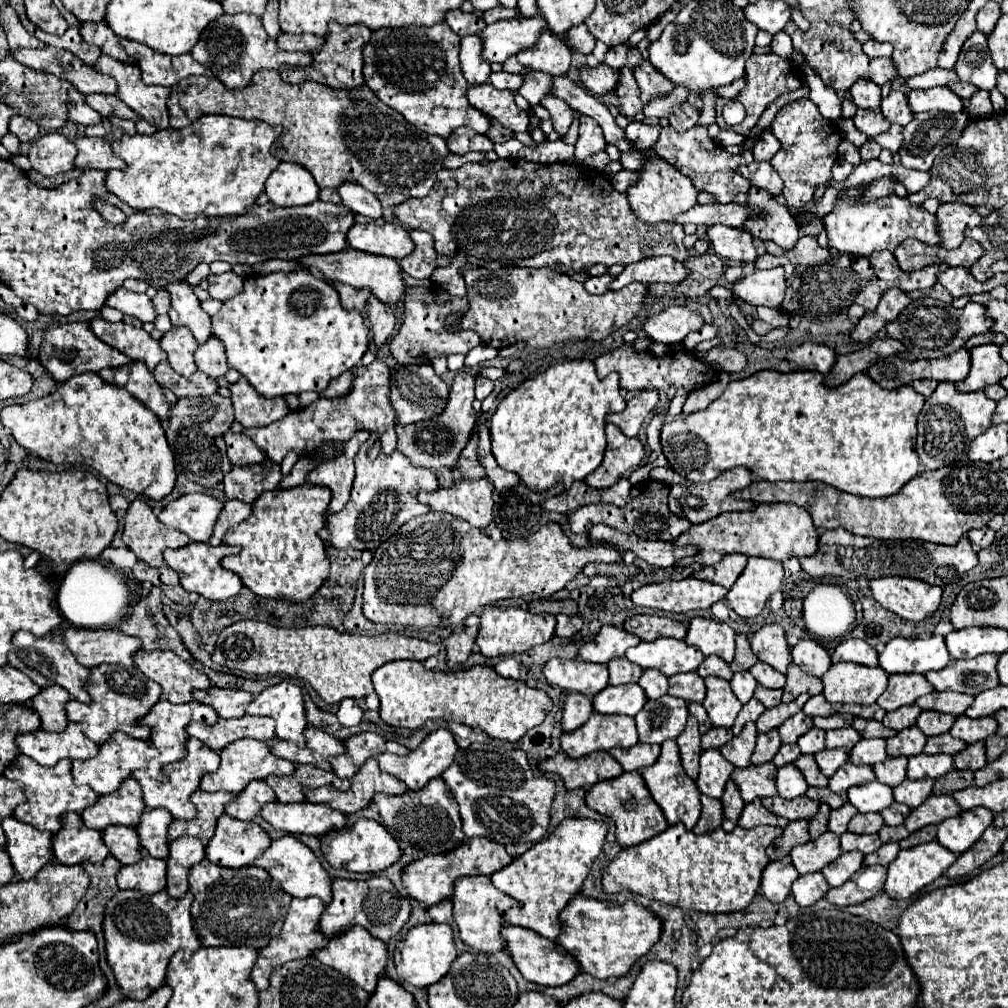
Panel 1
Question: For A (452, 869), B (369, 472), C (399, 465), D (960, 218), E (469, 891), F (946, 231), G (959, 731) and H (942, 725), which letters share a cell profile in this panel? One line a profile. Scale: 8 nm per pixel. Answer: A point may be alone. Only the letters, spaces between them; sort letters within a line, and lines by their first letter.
A
B C
D F
E
G
H

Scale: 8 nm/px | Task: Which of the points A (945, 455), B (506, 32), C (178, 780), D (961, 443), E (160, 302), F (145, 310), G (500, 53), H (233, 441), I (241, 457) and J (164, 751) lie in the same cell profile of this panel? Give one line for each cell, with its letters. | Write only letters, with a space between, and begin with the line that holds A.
A D
B G
C
E
F
H I
J

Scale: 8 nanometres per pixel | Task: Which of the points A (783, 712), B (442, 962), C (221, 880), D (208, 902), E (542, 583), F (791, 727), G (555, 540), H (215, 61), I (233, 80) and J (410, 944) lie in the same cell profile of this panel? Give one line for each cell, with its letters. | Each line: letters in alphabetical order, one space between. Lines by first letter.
A
B J
C D
E G
F
H I

